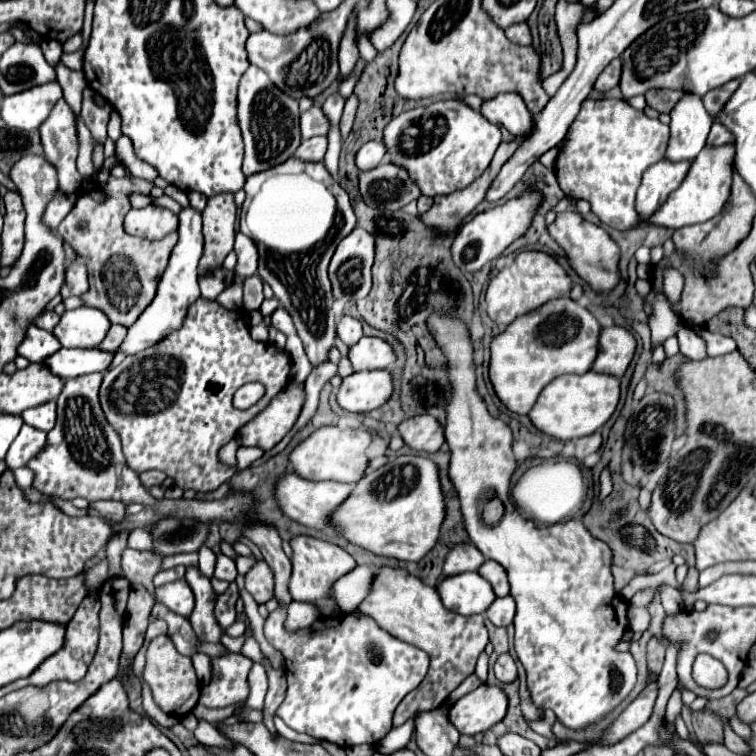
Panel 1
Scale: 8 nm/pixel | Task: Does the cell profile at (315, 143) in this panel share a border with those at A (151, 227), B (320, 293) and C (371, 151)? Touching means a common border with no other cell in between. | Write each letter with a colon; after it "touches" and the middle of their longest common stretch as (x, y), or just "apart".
A: apart
B: touches (310, 161)
C: apart

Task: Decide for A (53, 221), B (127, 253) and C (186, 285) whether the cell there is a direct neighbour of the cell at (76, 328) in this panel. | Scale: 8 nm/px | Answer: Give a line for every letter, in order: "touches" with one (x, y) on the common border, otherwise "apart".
A: apart
B: touches (100, 310)
C: apart

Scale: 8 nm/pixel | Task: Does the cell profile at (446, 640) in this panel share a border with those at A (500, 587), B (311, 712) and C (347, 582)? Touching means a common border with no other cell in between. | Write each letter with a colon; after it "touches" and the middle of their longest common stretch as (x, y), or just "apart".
A: apart
B: touches (396, 637)
C: touches (367, 592)

